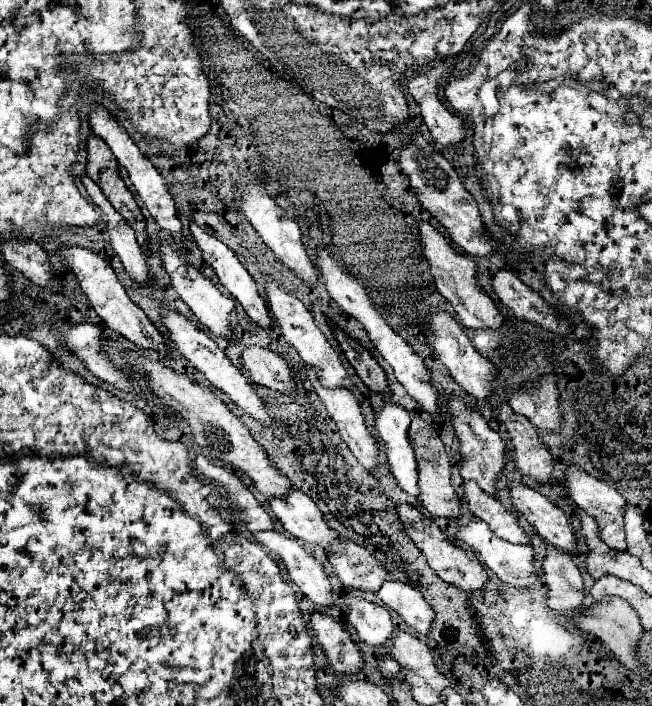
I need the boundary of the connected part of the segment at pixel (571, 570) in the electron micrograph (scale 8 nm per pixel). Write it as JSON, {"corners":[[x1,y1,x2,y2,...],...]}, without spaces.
{"corners":[[545,540,543,544,547,548,547,556,543,560,541,580,547,588,547,604,561,614,573,614,583,606,585,598,581,572,569,552,559,550]]}

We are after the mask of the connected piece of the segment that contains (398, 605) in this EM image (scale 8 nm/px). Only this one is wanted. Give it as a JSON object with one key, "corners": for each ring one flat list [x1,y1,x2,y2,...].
{"corners":[[389,580,383,582,377,596,383,600,387,608,395,610,411,628,415,628,421,634,429,632,433,610,415,588,397,580]]}

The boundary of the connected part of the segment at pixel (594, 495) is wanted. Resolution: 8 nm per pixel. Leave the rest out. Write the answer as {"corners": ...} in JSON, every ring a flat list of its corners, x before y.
{"corners":[[567,464,563,486,565,486,569,498,577,506,581,506,585,512,591,512,591,516,599,522,599,528,601,528,601,534,603,534,603,542,607,542,615,550,625,550,627,548,627,544,625,544,625,532,623,532,623,508,627,506,625,498,617,490,613,490,609,484,605,484,603,480,597,480,597,478,589,476,581,468,577,468,575,464]]}

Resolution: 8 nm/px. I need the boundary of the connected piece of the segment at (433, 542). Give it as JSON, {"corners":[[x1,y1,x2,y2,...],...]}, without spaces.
{"corners":[[397,504,395,506,395,512,397,512,397,518,403,522,403,528,407,532,407,536,413,540,413,544,425,554,427,558,427,564,435,570,435,574,443,580,443,582,449,582,461,590,477,590,485,584,487,580,487,574,477,558,477,554,473,550,461,550,459,546,455,546,453,542,445,540,443,532,439,530,439,526,435,524,435,520,429,520,421,510,413,508,411,504]]}

